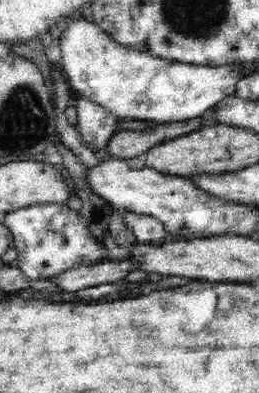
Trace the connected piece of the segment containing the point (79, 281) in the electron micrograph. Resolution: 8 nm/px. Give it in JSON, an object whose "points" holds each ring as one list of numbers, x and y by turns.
{"points":[[107,260,99,264,67,269,49,280,56,283,61,292,76,293,75,291,102,283,117,282,122,285,123,279,134,271,137,271,137,263,125,261,114,263]]}

